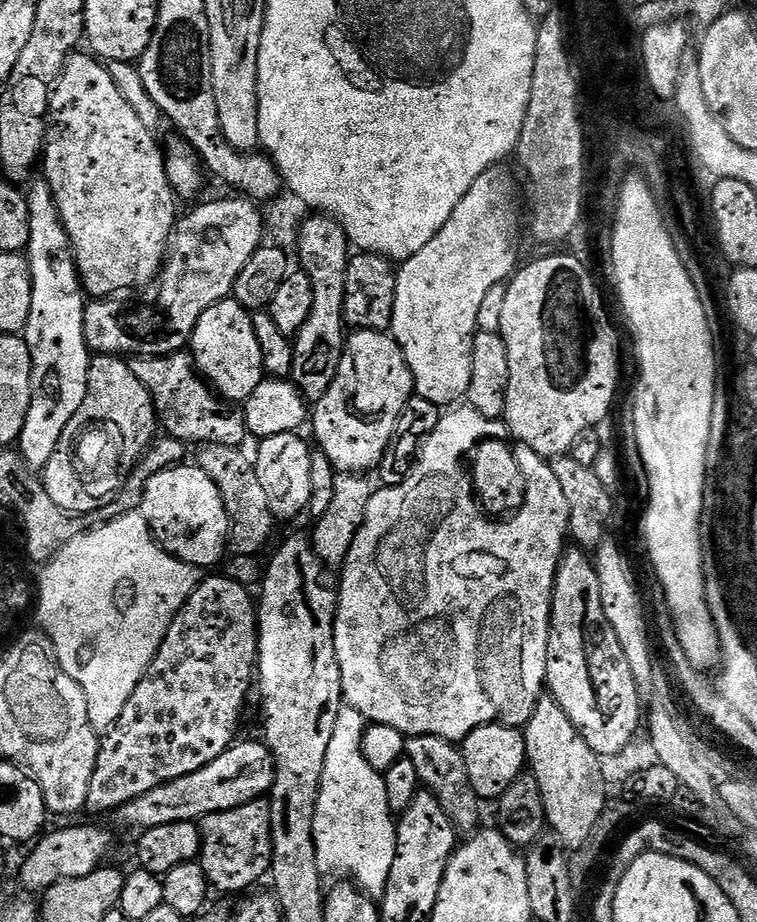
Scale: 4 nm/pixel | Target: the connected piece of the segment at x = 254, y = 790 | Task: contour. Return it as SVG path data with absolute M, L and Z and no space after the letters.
M256 740L233 743L221 756L214 758L214 762L202 766L202 770L194 770L194 774L186 774L186 778L174 778L174 782L166 782L150 790L150 794L142 794L142 798L123 804L116 809L115 819L135 830L166 826L170 822L199 822L206 815L234 810L246 806L246 802L267 797L276 777L276 763L268 745Z

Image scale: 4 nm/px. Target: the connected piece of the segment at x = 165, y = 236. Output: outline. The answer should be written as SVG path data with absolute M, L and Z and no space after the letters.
M73 54L70 57L68 65L64 67L64 72L52 89L52 103L48 106L50 127L44 142L42 172L44 168L45 176L43 177L54 194L54 202L58 206L58 212L68 231L72 252L76 256L76 268L80 272L80 283L83 284L85 293L92 298L107 298L127 293L129 290L136 290L132 288L144 288L159 277L160 270L164 267L164 261L168 255L172 230L178 219L178 211L176 212L178 197L172 191L172 183L168 181L168 175L164 169L165 153L162 151L162 144L160 148L159 142L152 137L153 129L144 124L142 118L138 118L138 114L134 114L134 106L130 106L130 102L126 102L122 90L118 90L114 78L110 78L107 67L95 55L80 55Z

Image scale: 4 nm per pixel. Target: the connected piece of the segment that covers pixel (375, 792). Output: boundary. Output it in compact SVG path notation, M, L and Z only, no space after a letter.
M347 706L338 710L338 718L334 721L334 734L330 737L330 747L326 750L326 766L322 766L322 786L318 794L318 806L314 814L314 842L316 843L316 857L320 863L321 869L325 873L341 872L341 877L347 878L355 883L356 887L367 896L379 898L383 896L386 890L386 882L390 878L390 866L394 866L394 854L396 853L396 825L394 814L390 810L390 802L386 802L386 782L384 777L378 770L374 770L374 766L370 766L370 762L366 762L366 754L364 753L364 729L369 727L368 719L362 714L358 714L358 710Z

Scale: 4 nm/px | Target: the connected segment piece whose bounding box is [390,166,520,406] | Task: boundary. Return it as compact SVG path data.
M497 166L487 168L474 186L466 190L466 198L458 202L446 226L442 226L442 230L438 230L438 234L426 242L422 250L418 250L418 254L399 265L390 335L398 342L406 358L406 366L410 366L415 395L441 406L459 405L467 397L470 390L472 339L478 331L478 310L486 294L500 288L517 271L516 251L519 248L520 204L516 201L516 180L504 166Z

